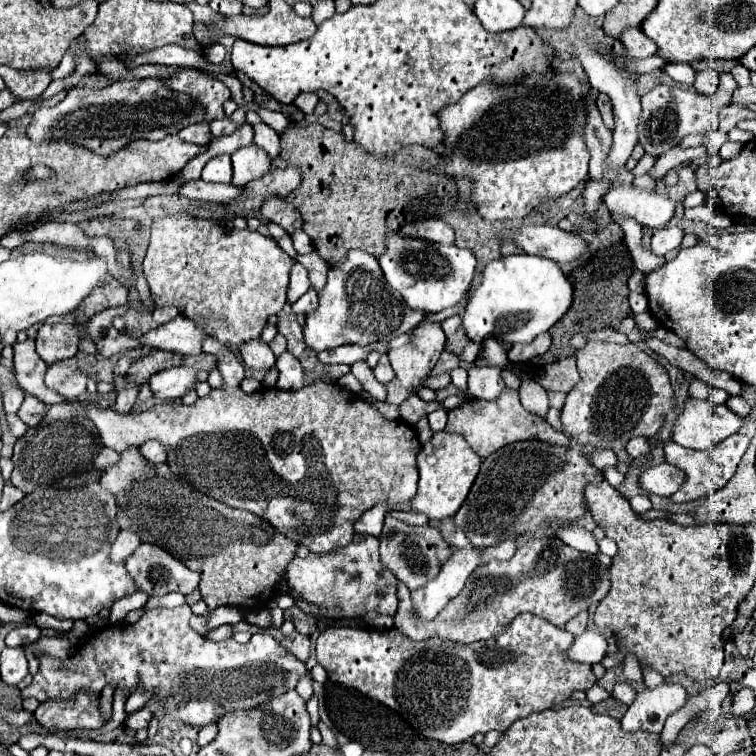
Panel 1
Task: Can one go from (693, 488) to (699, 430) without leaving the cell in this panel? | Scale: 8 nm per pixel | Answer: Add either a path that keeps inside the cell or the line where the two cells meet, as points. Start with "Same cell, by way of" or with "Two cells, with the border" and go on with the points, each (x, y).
Two cells, with the border (671, 440), (685, 448), (703, 451), (710, 450), (729, 436), (739, 433)

